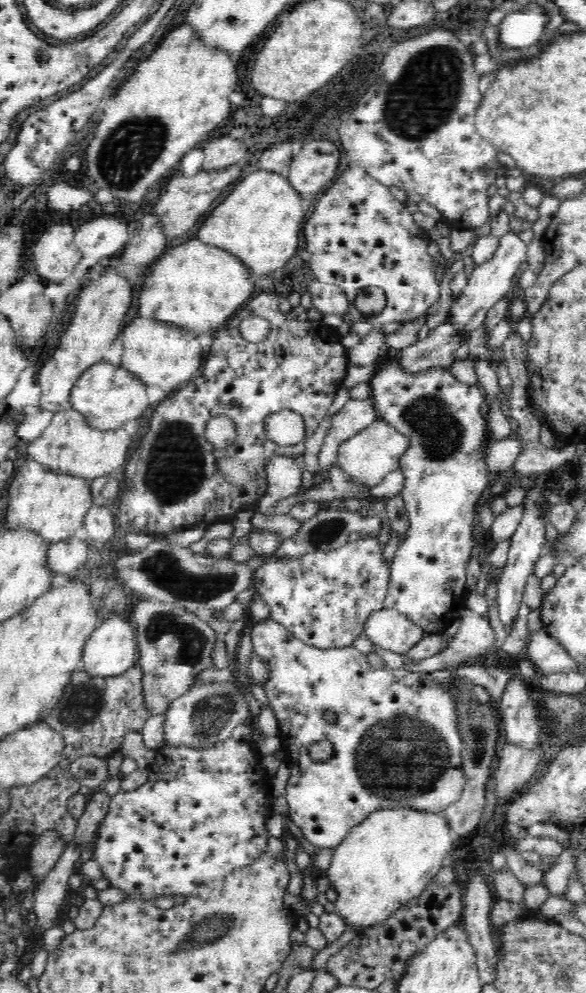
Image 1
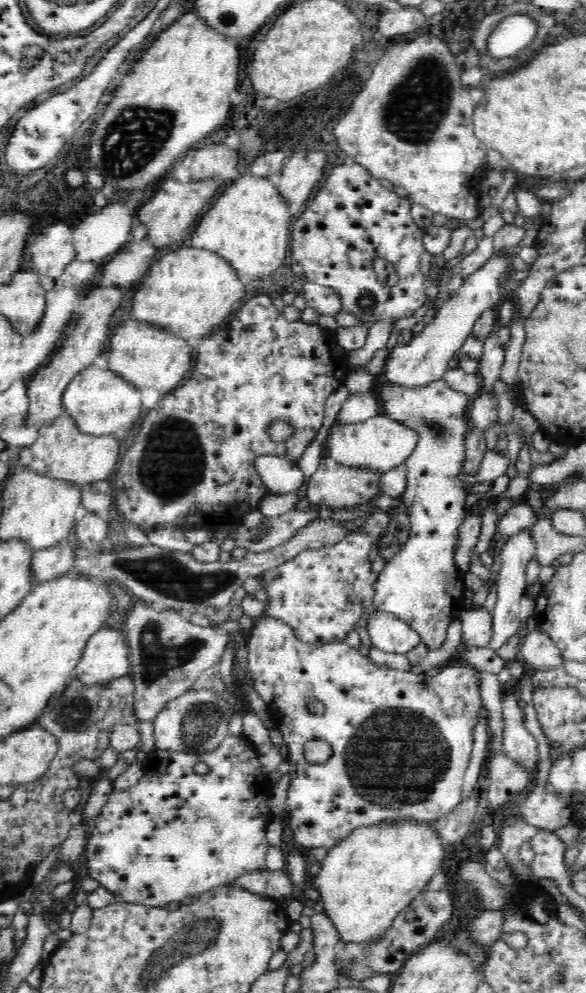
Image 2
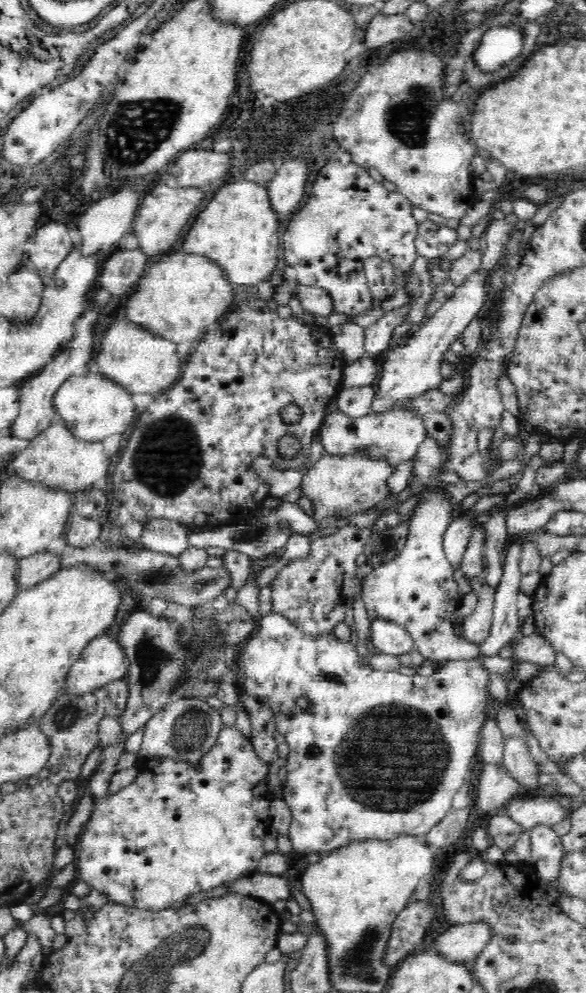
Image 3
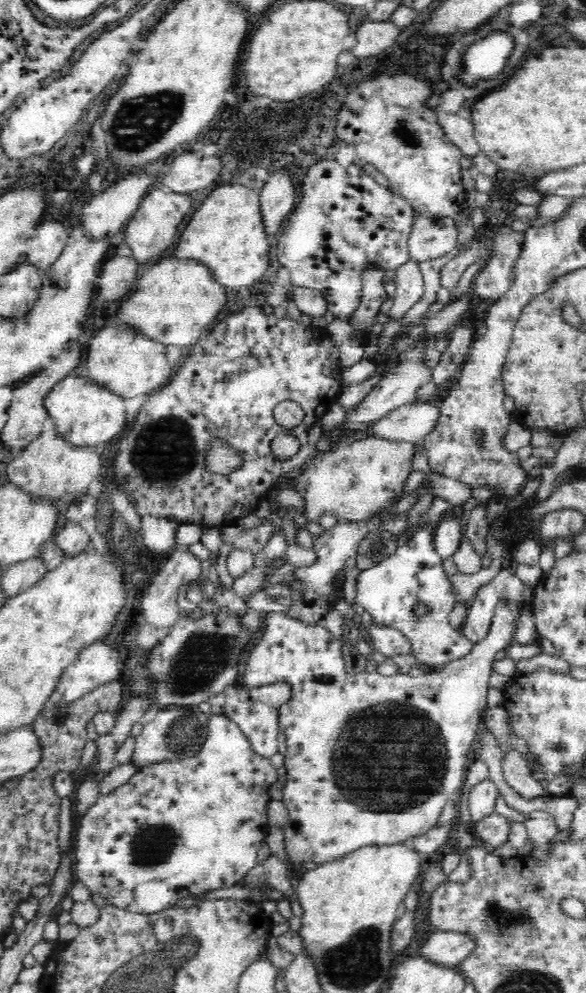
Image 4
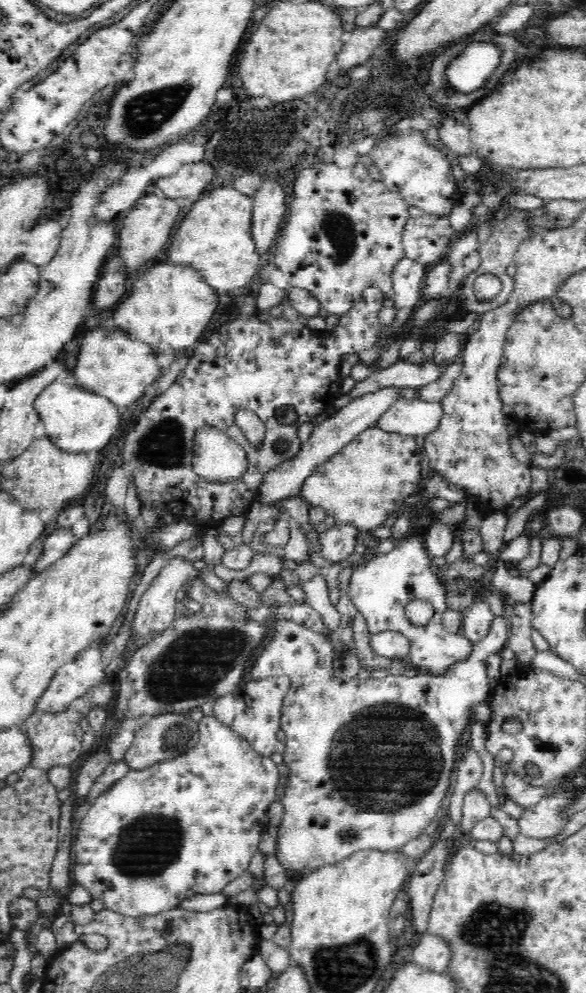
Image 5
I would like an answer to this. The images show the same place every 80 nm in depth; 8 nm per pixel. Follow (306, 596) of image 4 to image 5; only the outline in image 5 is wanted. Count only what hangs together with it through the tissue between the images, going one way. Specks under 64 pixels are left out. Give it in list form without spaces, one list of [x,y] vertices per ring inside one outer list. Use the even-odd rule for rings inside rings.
[[[335,522],[332,528],[320,534],[318,552],[330,562],[346,561],[354,552],[357,534],[355,526]]]

